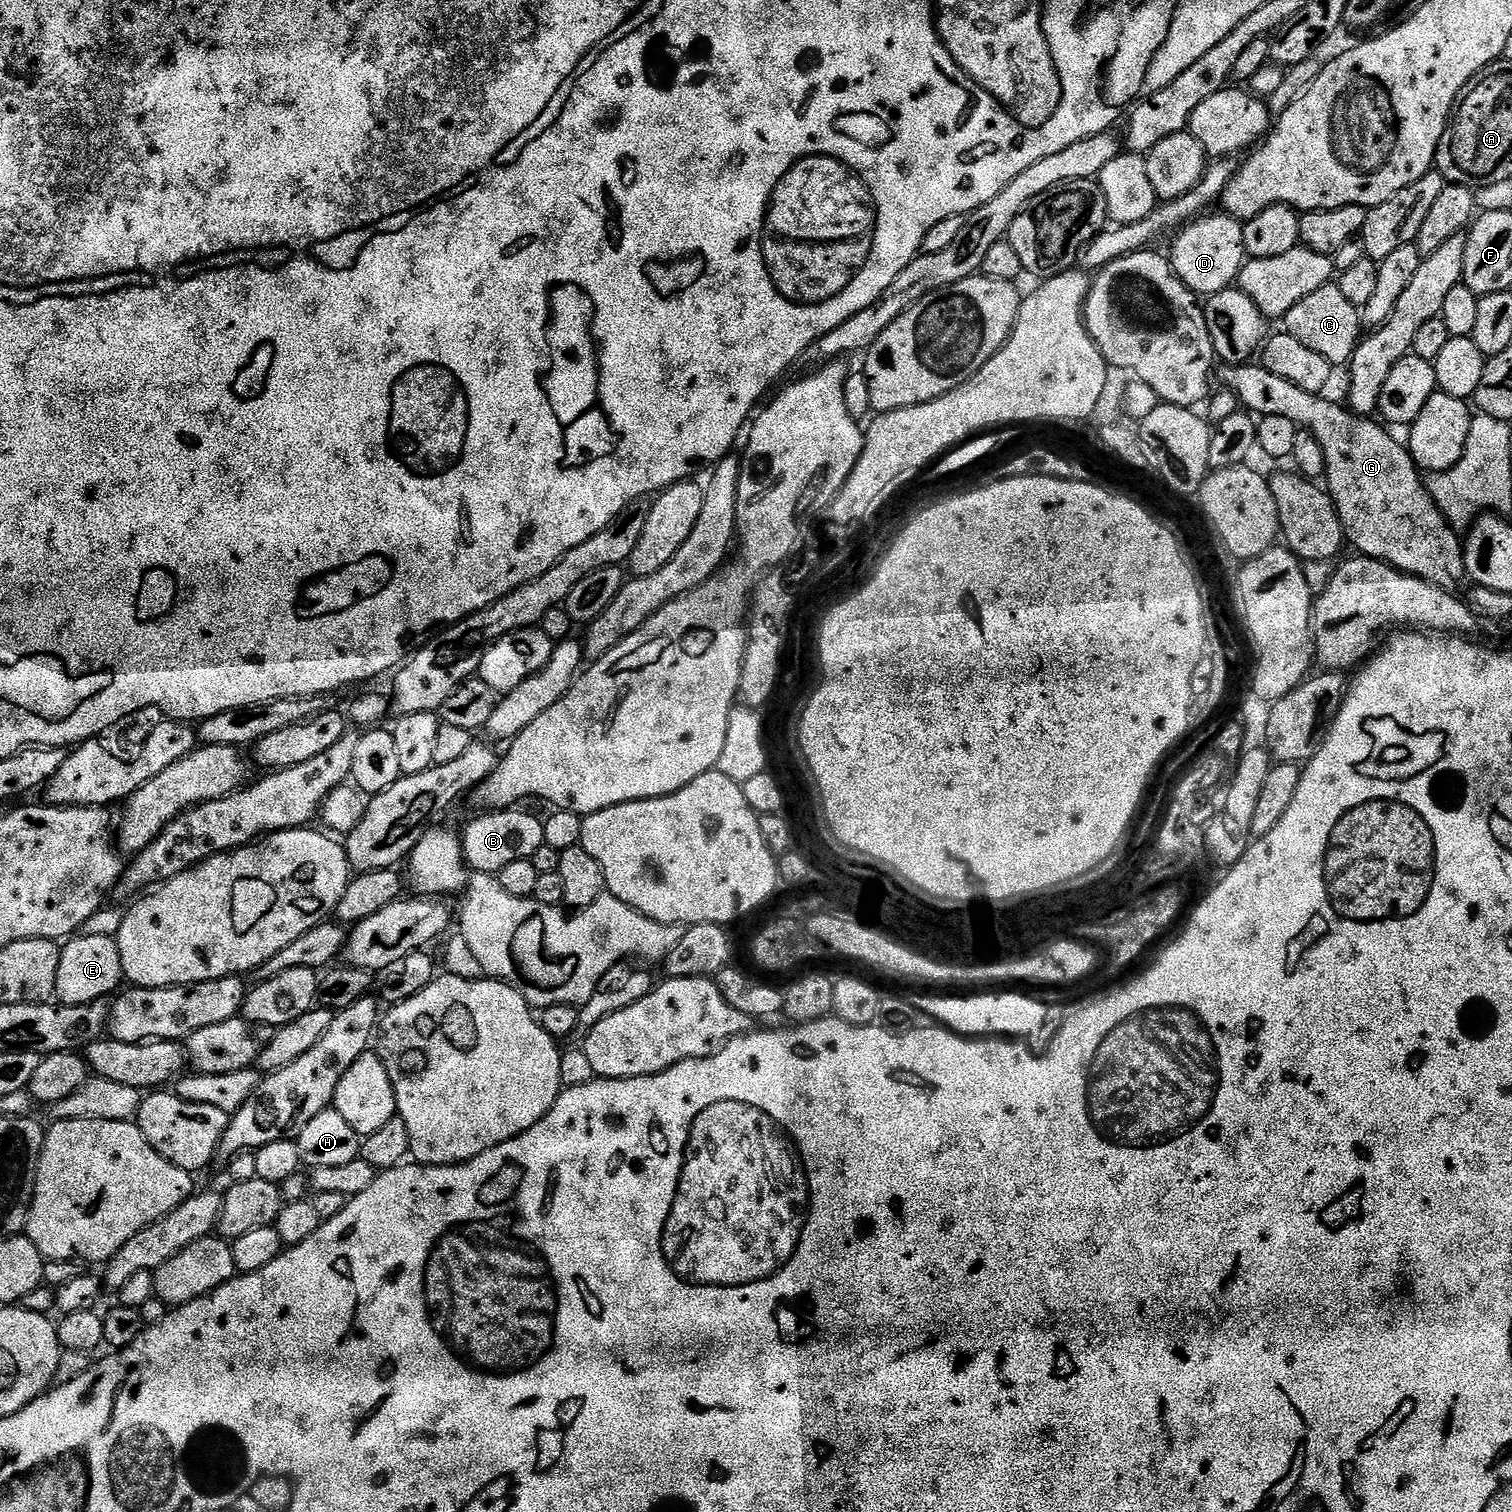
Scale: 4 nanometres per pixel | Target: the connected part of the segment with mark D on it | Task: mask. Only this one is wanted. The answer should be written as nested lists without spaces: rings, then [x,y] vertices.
[[[1201,215],[1183,225],[1175,233],[1170,259],[1178,278],[1197,297],[1207,298],[1233,287],[1240,279],[1240,271],[1246,259],[1244,251],[1244,224],[1233,216]]]

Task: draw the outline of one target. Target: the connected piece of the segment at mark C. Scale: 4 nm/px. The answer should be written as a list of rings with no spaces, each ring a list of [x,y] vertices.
[[[1336,282],[1314,290],[1314,294],[1306,294],[1306,298],[1302,298],[1302,302],[1294,306],[1294,310],[1284,315],[1282,324],[1283,327],[1288,327],[1285,328],[1287,335],[1298,338],[1302,346],[1322,354],[1322,358],[1326,358],[1334,366],[1347,365],[1362,339],[1360,310],[1344,297]]]

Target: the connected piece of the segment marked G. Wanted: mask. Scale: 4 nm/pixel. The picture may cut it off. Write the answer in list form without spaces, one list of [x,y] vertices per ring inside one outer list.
[[[1249,362],[1247,364],[1230,364],[1221,367],[1218,376],[1222,381],[1223,387],[1229,388],[1238,399],[1241,405],[1249,413],[1255,414],[1257,417],[1261,416],[1277,416],[1278,418],[1290,418],[1290,422],[1294,422],[1297,428],[1314,434],[1314,438],[1318,438],[1318,444],[1322,446],[1322,454],[1326,454],[1326,466],[1324,467],[1323,479],[1328,480],[1326,483],[1326,491],[1331,496],[1334,506],[1338,510],[1338,518],[1342,522],[1342,530],[1344,531],[1345,541],[1349,545],[1353,544],[1356,547],[1355,551],[1361,556],[1368,556],[1371,560],[1381,560],[1384,564],[1389,564],[1392,568],[1397,568],[1400,572],[1404,572],[1407,576],[1417,576],[1426,582],[1430,582],[1434,586],[1438,586],[1447,592],[1456,592],[1459,589],[1460,583],[1465,583],[1466,573],[1464,570],[1464,546],[1462,543],[1462,536],[1457,529],[1449,524],[1448,519],[1442,514],[1442,510],[1434,502],[1434,498],[1428,492],[1428,485],[1425,477],[1422,475],[1416,463],[1412,460],[1411,454],[1408,453],[1407,447],[1403,443],[1400,444],[1391,436],[1389,429],[1383,423],[1377,422],[1375,424],[1372,418],[1365,418],[1363,415],[1353,412],[1350,408],[1346,407],[1343,403],[1335,404],[1332,400],[1327,400],[1327,395],[1317,394],[1315,392],[1307,392],[1301,390],[1300,387],[1294,386],[1294,382],[1286,382],[1286,378],[1278,378],[1278,374],[1270,374],[1270,370],[1266,370],[1259,363]]]

